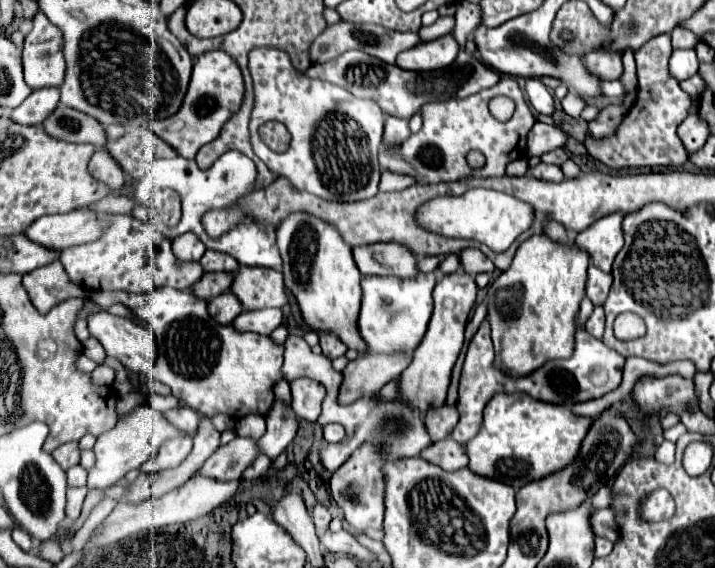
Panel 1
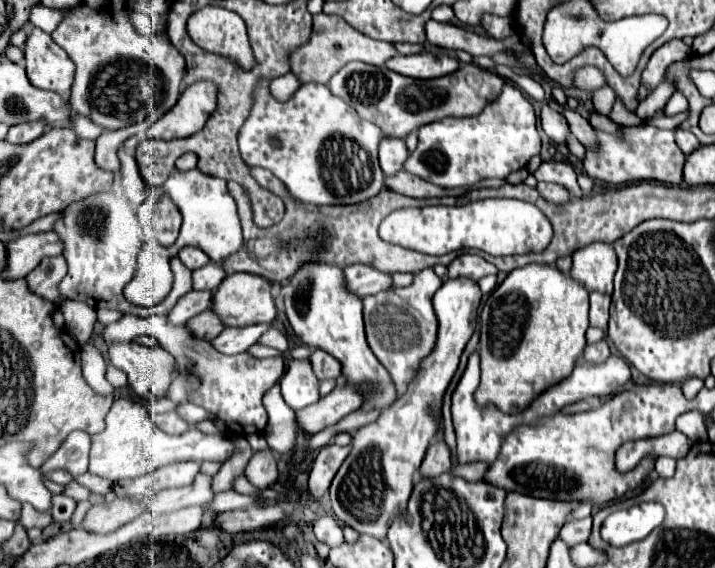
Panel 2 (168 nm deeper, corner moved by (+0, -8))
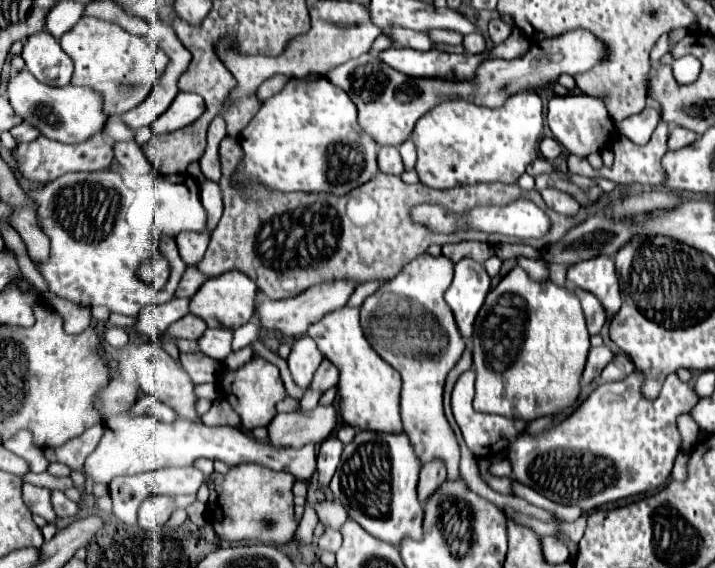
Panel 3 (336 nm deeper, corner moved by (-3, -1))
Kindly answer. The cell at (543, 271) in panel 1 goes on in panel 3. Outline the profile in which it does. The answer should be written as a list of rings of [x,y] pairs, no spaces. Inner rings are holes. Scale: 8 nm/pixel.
[[[522,267],[512,269],[486,297],[472,335],[472,355],[476,373],[474,409],[482,413],[498,413],[510,419],[532,421],[538,417],[552,417],[572,407],[580,395],[580,377],[590,349],[590,335],[584,313],[576,295],[552,281],[536,283]]]

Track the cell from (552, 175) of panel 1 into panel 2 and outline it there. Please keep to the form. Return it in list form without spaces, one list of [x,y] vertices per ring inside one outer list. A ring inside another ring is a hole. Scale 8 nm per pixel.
[[[539,182],[537,190],[539,190],[539,194],[543,194],[553,204],[561,204],[563,200],[567,202],[571,198],[571,194],[569,194],[567,188],[559,188],[557,184],[549,184],[549,182]]]

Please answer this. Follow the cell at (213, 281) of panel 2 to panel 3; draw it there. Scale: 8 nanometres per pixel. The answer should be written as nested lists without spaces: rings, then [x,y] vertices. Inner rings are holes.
[[[190,265],[190,267],[184,271],[184,277],[180,279],[180,285],[178,285],[174,297],[192,297],[206,279],[208,279],[206,275],[202,275],[194,265]]]

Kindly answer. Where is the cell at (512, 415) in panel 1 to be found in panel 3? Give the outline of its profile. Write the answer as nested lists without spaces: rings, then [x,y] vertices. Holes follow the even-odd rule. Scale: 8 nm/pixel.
[[[634,371],[622,381],[604,383],[596,387],[590,397],[562,423],[546,429],[540,435],[522,435],[510,445],[512,477],[520,483],[532,487],[550,501],[562,505],[576,505],[582,511],[592,511],[600,505],[614,503],[638,493],[654,491],[670,479],[670,471],[676,455],[680,453],[680,433],[676,427],[676,417],[680,413],[692,411],[698,397],[692,387],[682,383],[676,373],[670,373],[662,385],[660,395],[654,401],[642,397],[640,391],[642,373]]]

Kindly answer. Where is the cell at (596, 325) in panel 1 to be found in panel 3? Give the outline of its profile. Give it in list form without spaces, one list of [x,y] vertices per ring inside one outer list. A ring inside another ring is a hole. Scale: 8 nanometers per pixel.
[[[602,345],[602,347],[592,347],[588,353],[588,361],[586,361],[586,369],[584,369],[584,383],[592,383],[602,369],[612,361],[612,351]]]

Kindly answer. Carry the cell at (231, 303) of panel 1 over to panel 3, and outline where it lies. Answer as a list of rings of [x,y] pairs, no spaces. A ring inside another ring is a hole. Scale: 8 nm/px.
[[[186,315],[180,321],[172,323],[166,329],[166,337],[170,339],[192,339],[196,341],[206,331],[206,323],[194,315]]]

